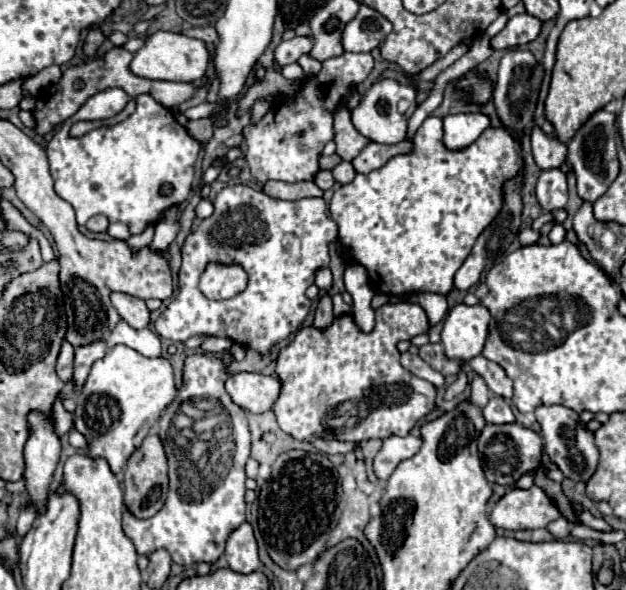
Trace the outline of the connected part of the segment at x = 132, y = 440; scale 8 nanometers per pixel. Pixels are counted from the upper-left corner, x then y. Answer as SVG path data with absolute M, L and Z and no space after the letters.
M113 346L101 360L93 364L89 378L83 384L83 392L79 392L75 398L77 400L75 428L87 438L89 454L93 458L107 458L111 470L121 472L127 458L133 454L135 448L141 446L151 426L159 420L159 416L173 402L175 396L177 390L173 380L173 368L165 358L147 358L129 346Z

